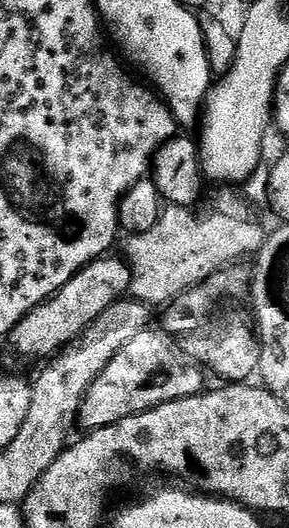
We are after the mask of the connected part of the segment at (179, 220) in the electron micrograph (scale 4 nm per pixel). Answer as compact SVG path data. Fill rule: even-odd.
M168 203L162 209L159 222L144 234L131 234L126 237L124 257L133 271L135 283L130 285L130 295L143 301L150 307L159 308L168 305L170 301L181 296L187 289L198 287L208 277L224 268L232 267L241 259L254 257L260 252L269 237L269 230L261 224L253 224L241 220L231 214L211 214L209 216L195 216L192 209L175 206Z

